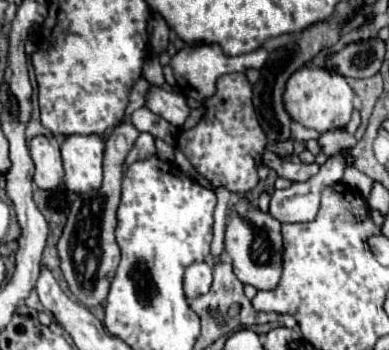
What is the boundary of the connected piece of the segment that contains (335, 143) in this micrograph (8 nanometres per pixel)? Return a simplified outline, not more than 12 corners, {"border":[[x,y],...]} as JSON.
{"border":[[345,129],[327,131],[319,145],[327,157],[351,149],[357,139]]}

